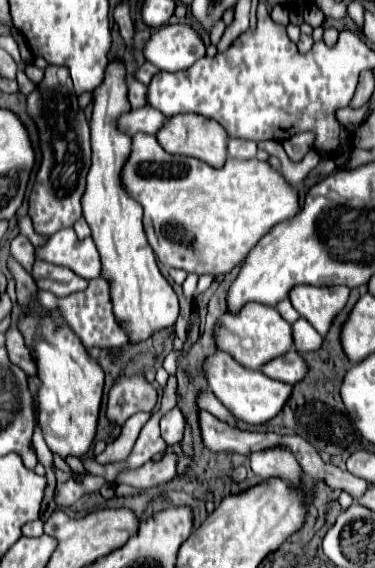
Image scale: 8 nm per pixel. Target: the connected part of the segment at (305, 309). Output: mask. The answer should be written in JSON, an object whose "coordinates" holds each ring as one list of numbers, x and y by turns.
{"coordinates":[[294,286,288,294,292,306,302,318,306,318,320,336,324,336,334,316,346,306,350,288,348,286]]}

